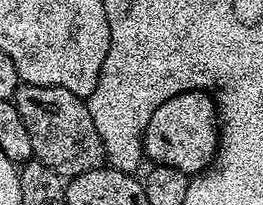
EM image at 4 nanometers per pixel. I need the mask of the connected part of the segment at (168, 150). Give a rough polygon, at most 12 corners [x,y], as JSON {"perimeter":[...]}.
{"perimeter":[[166,99],[142,140],[149,162],[189,175],[216,160],[216,102]]}

